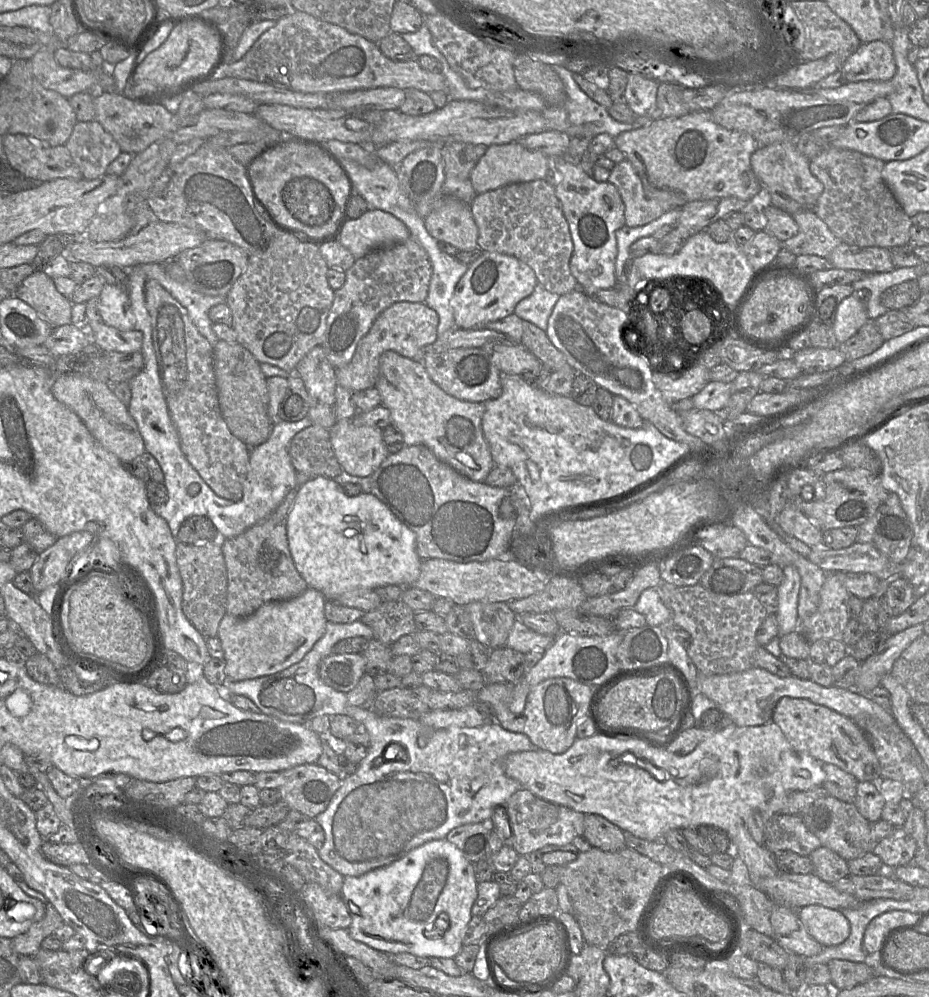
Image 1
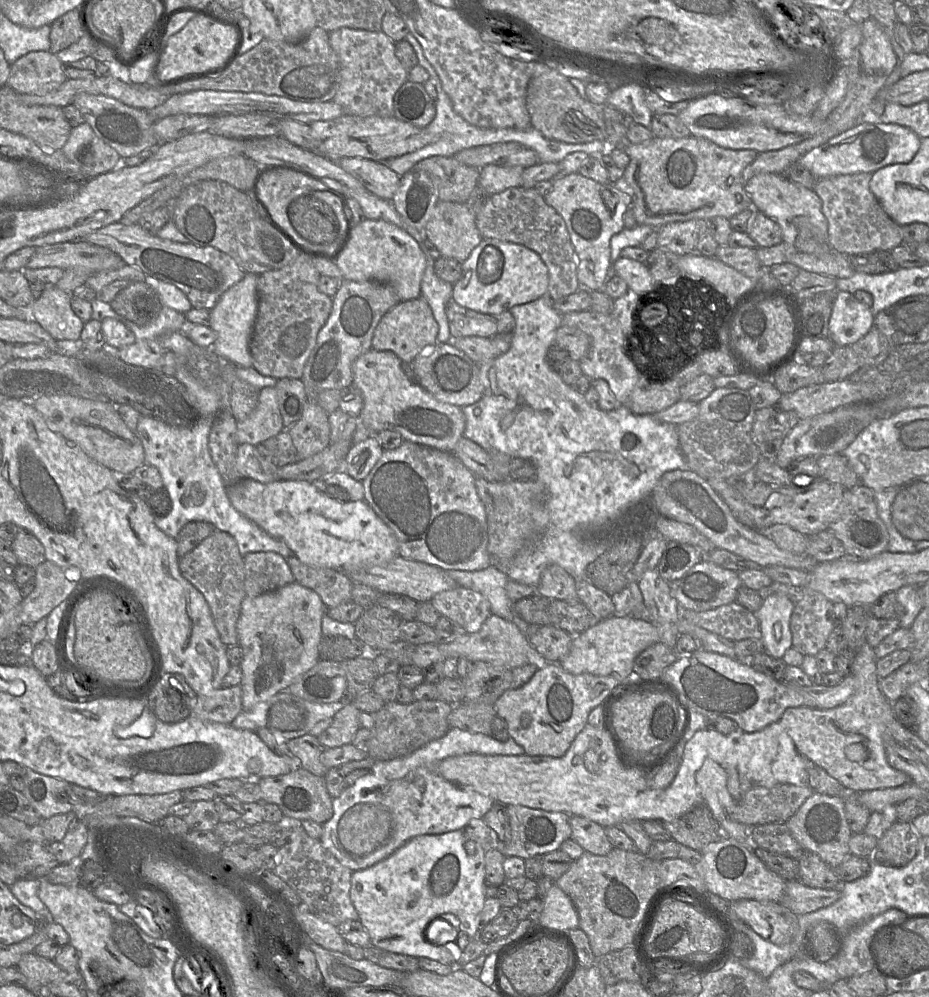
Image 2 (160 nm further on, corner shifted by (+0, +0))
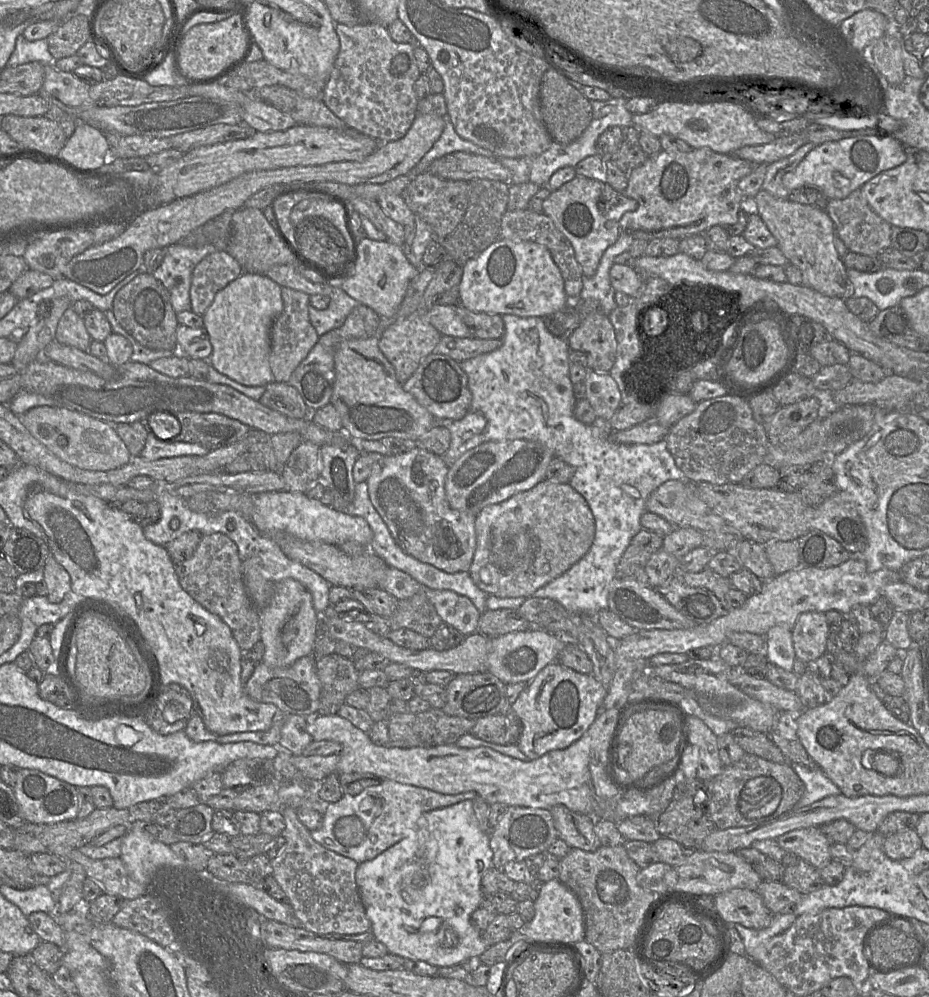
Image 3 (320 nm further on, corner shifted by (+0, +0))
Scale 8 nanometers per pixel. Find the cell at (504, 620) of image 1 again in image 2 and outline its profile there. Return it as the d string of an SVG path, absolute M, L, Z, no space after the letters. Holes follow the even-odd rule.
M461 586L440 592L429 602L443 617L458 623L467 633L478 632L492 615L490 602L484 595Z

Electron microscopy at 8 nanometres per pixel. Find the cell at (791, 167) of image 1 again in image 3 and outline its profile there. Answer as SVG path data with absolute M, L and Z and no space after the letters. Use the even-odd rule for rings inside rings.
M764 190L754 197L754 202L758 215L776 238L777 247L788 261L801 271L803 286L829 297L844 300L853 297L852 285L846 273L847 268L834 246L834 224L825 210L792 202L788 198L777 198Z

